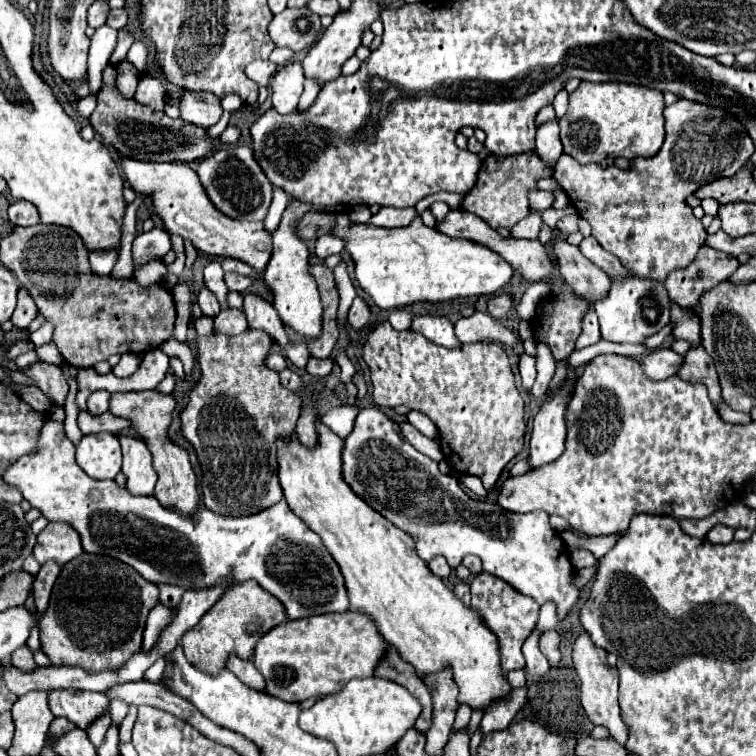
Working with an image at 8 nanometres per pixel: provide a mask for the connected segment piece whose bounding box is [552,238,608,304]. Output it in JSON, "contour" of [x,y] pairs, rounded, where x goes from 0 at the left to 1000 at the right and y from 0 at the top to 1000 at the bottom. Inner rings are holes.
{"contour":[[[735,315],[730,317],[730,341],[738,349],[746,373],[757,378],[762,389],[778,394],[780,402],[788,394],[804,389],[804,362],[791,352],[783,352],[783,347],[778,347],[767,336],[765,325],[757,325],[749,317]]]}

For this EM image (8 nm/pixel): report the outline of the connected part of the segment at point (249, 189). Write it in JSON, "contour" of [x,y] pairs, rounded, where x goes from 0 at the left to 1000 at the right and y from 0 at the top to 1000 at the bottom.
{"contour":[[[312,193],[312,196],[299,196],[288,198],[280,206],[270,209],[262,220],[262,233],[267,246],[272,249],[275,262],[283,267],[283,272],[310,288],[310,291],[349,291],[354,283],[354,272],[360,265],[360,243],[347,228],[347,222],[336,212],[336,201],[331,193]]]}

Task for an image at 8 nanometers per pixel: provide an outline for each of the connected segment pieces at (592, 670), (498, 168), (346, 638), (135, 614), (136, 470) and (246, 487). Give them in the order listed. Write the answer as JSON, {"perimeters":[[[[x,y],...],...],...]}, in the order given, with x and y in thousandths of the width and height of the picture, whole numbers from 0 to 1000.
{"perimeters":[[[[775,836],[765,841],[765,847],[757,857],[757,870],[759,870],[759,884],[770,902],[770,937],[775,939],[778,950],[788,960],[804,963],[810,976],[825,987],[831,979],[831,960],[825,958],[825,952],[820,947],[820,934],[817,934],[817,886],[812,881],[804,881],[802,862],[796,857],[791,857],[778,844]]],[[[696,201],[685,206],[646,206],[638,214],[630,246],[616,257],[611,275],[616,280],[635,286],[651,302],[656,299],[677,302],[701,278],[698,254],[709,249],[709,238],[725,233],[730,233],[730,225],[706,201]]],[[[458,807],[452,812],[423,812],[397,820],[378,820],[370,828],[360,831],[352,841],[344,844],[336,862],[336,878],[352,897],[352,915],[378,929],[399,929],[405,923],[423,923],[450,915],[466,897],[495,894],[497,881],[513,862],[513,849],[500,836],[495,820],[487,812]]],[[[106,733],[82,749],[66,799],[53,815],[56,862],[74,878],[106,878],[114,886],[164,878],[188,854],[193,815],[209,796],[209,775],[190,767],[169,746],[135,735]]],[[[156,574],[156,582],[164,601],[161,624],[169,632],[167,646],[172,648],[172,653],[201,656],[206,640],[206,622],[201,619],[201,601],[193,585],[172,574]]],[[[328,434],[315,444],[296,444],[280,439],[278,444],[262,444],[262,481],[267,500],[251,521],[249,537],[241,542],[241,577],[259,595],[267,619],[267,667],[296,683],[328,683],[370,664],[373,643],[368,638],[368,608],[365,585],[384,579],[392,566],[392,556],[399,542],[394,521],[370,511],[368,492],[349,484],[349,474],[357,463],[360,447],[352,439]]]]}

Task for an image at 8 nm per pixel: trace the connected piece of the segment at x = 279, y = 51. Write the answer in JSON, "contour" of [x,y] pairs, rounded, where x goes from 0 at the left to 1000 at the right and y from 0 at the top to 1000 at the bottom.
{"contour":[[[362,63],[362,69],[357,71],[357,79],[362,85],[368,85],[370,90],[378,87],[381,82],[386,82],[386,77],[389,77],[389,69],[386,66],[378,66],[378,63]]]}

